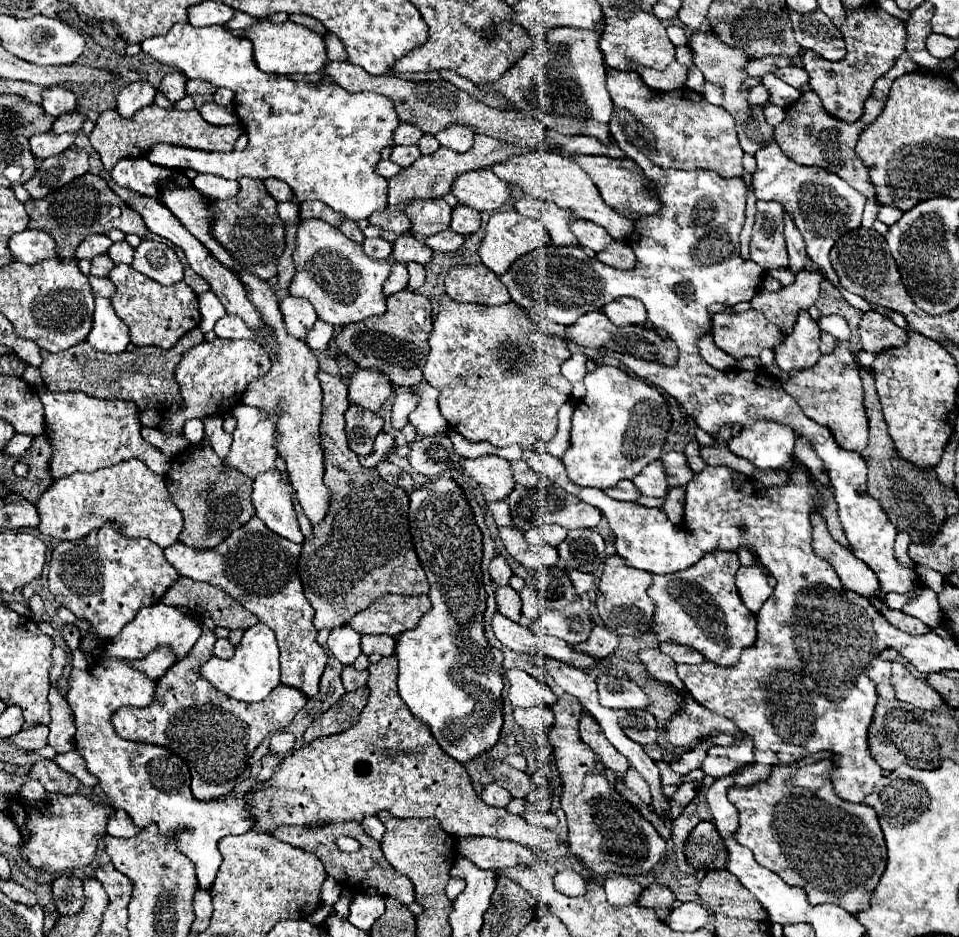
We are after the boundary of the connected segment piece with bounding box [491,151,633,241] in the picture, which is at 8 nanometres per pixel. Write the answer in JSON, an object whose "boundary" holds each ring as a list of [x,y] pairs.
{"boundary":[[[529,151],[525,155],[511,155],[507,161],[493,165],[491,171],[499,179],[505,179],[505,183],[521,187],[521,191],[525,195],[531,195],[535,199],[539,197],[545,201],[553,201],[555,205],[573,211],[575,217],[589,219],[589,221],[605,227],[607,233],[617,241],[625,241],[633,233],[633,221],[617,215],[611,207],[607,207],[607,203],[601,199],[599,191],[595,189],[593,181],[589,179],[589,175],[585,175],[585,171],[581,171],[581,167],[577,163],[569,161],[567,157],[561,157],[553,151]]]}

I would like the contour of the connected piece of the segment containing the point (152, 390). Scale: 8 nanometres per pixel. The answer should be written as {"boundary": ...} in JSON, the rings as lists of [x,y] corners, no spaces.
{"boundary":[[[199,327],[187,331],[175,347],[171,349],[159,349],[159,347],[137,347],[133,351],[123,353],[101,353],[93,349],[87,341],[81,341],[65,351],[49,353],[41,349],[41,375],[43,383],[49,391],[83,391],[91,397],[99,399],[125,399],[133,401],[139,411],[147,409],[161,409],[161,413],[169,411],[171,407],[183,407],[183,397],[179,393],[177,381],[173,379],[173,371],[177,363],[181,361],[181,355],[191,349],[193,345],[199,345],[203,341],[203,331]]]}

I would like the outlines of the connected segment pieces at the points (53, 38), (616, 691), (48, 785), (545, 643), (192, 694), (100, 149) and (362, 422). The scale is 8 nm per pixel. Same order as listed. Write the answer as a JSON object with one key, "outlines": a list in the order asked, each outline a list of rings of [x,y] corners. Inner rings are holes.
{"outlines":[[[[3,15],[3,33],[11,33],[11,53],[35,65],[71,65],[85,47],[85,39],[67,23],[35,15],[33,19],[15,19]]],[[[599,675],[595,679],[599,703],[609,709],[645,709],[647,695],[627,677]]],[[[41,759],[35,763],[35,779],[41,779],[47,793],[73,795],[79,787],[77,779],[69,777],[67,773],[61,773],[61,769],[49,759]]],[[[499,611],[493,613],[491,629],[493,629],[495,637],[505,647],[509,647],[509,649],[513,649],[517,653],[543,653],[543,655],[553,657],[553,659],[563,661],[563,663],[573,663],[577,667],[585,665],[589,669],[605,671],[605,661],[593,663],[593,659],[585,659],[581,653],[573,651],[569,645],[561,643],[559,639],[549,637],[549,635],[535,635],[529,627],[513,623],[505,615],[501,615]]],[[[211,633],[199,637],[199,643],[195,643],[187,657],[177,661],[157,681],[151,705],[143,709],[121,707],[113,713],[113,727],[123,739],[163,745],[175,755],[185,757],[193,777],[193,795],[201,801],[229,795],[239,775],[247,769],[249,755],[263,737],[287,727],[309,701],[303,691],[287,685],[277,685],[267,699],[259,703],[243,703],[217,691],[199,675],[201,665],[213,657],[213,643],[215,637]]],[[[147,105],[139,109],[133,119],[121,119],[115,111],[103,111],[89,139],[91,139],[93,149],[101,155],[104,168],[109,171],[113,169],[113,163],[117,163],[117,159],[143,157],[145,151],[149,151],[153,143],[171,143],[171,145],[203,149],[203,151],[233,151],[233,145],[239,135],[243,135],[243,127],[239,123],[227,125],[227,127],[211,125],[199,115],[197,109],[177,111],[177,109],[163,109],[157,105]]],[[[351,405],[345,413],[347,445],[357,457],[365,457],[373,451],[373,441],[383,429],[383,419],[377,413]]]]}

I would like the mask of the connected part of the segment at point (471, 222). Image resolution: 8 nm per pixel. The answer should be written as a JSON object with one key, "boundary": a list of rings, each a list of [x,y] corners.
{"boundary":[[[459,205],[453,209],[453,217],[451,217],[451,231],[457,231],[459,235],[471,235],[479,229],[481,225],[481,213],[477,209]]]}

